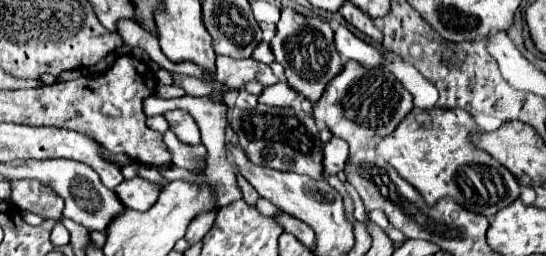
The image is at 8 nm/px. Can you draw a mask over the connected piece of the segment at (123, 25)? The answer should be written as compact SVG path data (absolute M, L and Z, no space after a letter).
M119 19L117 21L117 33L123 37L125 45L129 45L131 49L143 49L163 69L177 71L177 73L183 73L183 75L195 75L195 77L199 77L197 65L173 65L171 61L167 61L167 57L163 55L163 51L155 43L155 35L149 35L133 19Z

